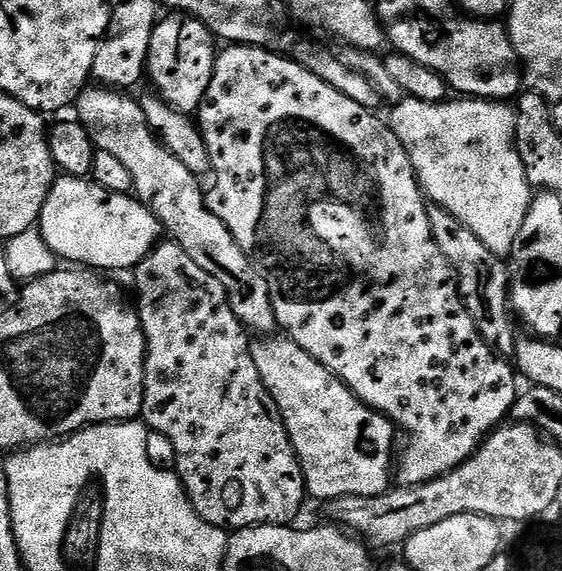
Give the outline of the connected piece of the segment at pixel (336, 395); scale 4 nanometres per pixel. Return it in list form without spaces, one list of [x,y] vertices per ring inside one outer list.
[[[268,335],[263,338],[264,341],[259,346],[258,344],[252,350],[252,358],[256,360],[258,371],[262,375],[264,386],[270,391],[270,395],[275,399],[276,405],[280,409],[280,414],[284,420],[284,426],[288,429],[288,434],[292,440],[292,446],[296,452],[296,457],[300,460],[300,465],[304,469],[304,488],[309,498],[317,497],[321,503],[327,503],[345,497],[346,495],[358,495],[359,497],[378,497],[382,493],[387,493],[390,488],[390,470],[394,465],[394,453],[392,457],[392,444],[396,441],[396,433],[398,434],[397,426],[389,417],[372,409],[371,406],[364,404],[359,397],[353,393],[350,386],[340,378],[328,370],[322,363],[318,363],[318,359],[314,359],[306,351],[302,351],[302,347],[298,347],[298,343],[294,343],[291,337],[287,335]]]

